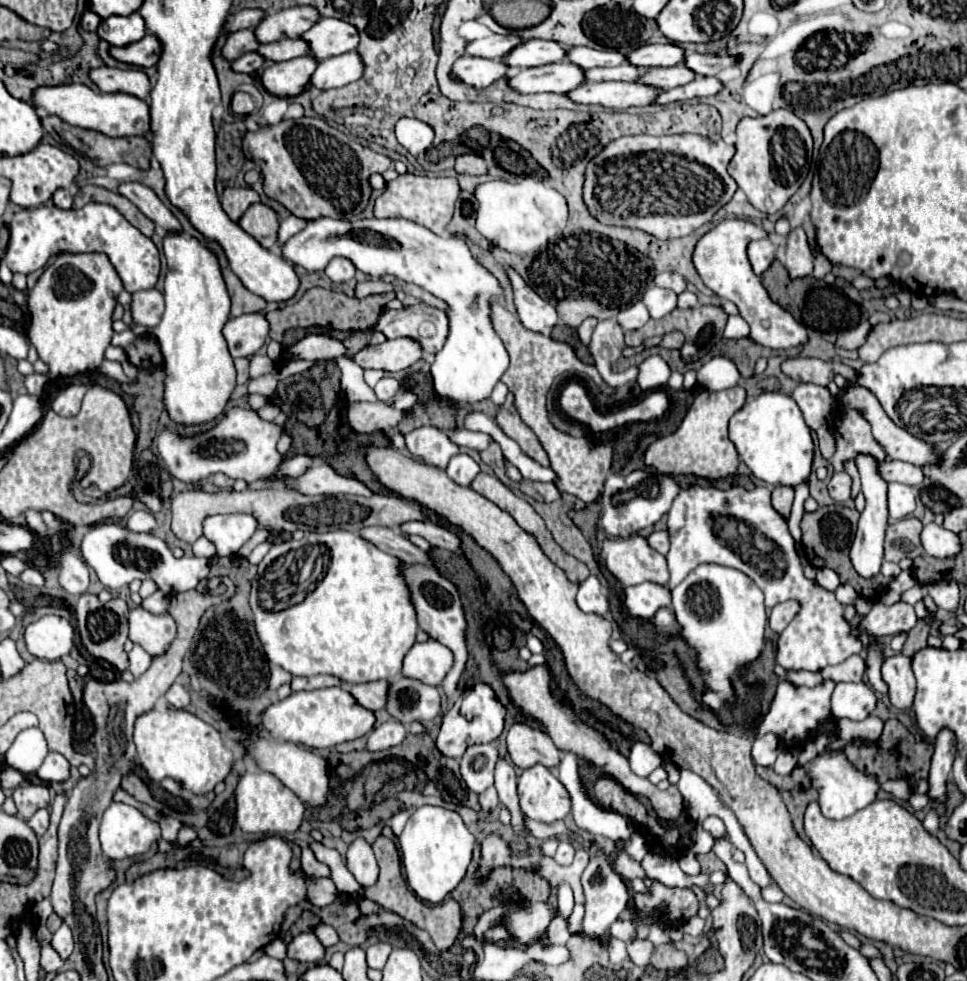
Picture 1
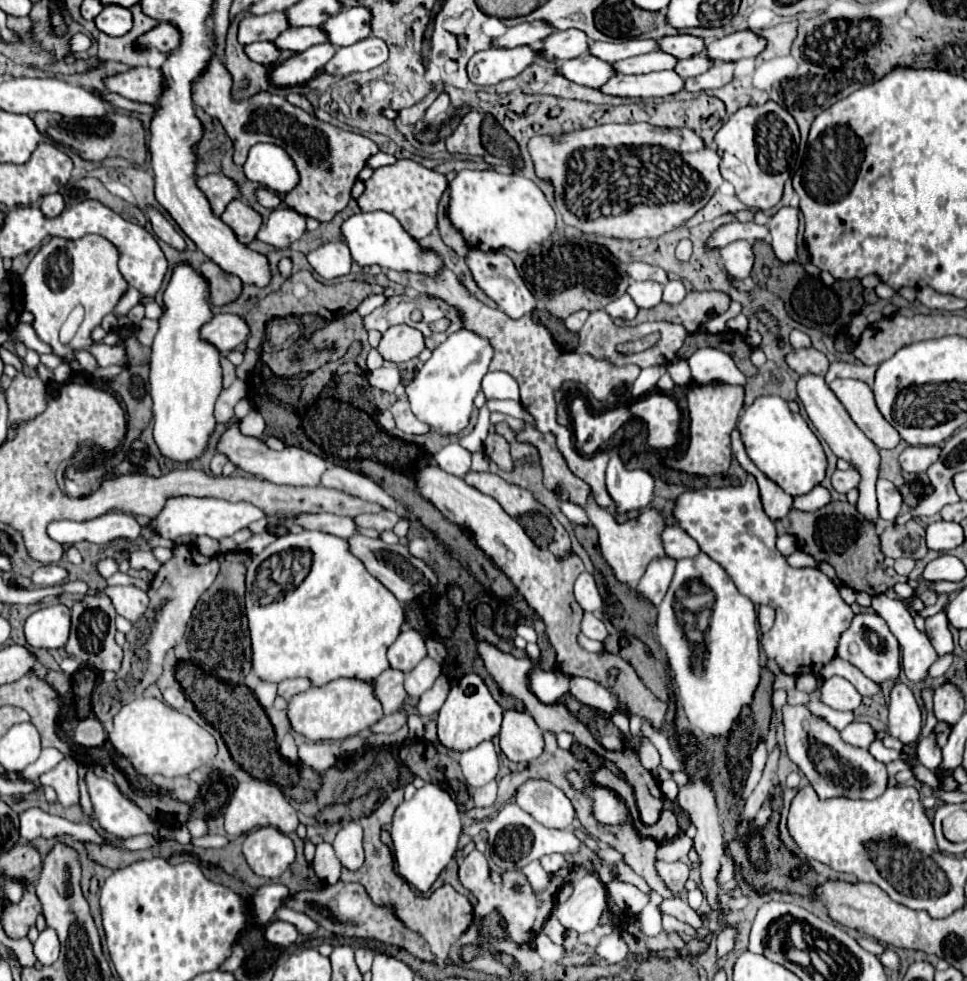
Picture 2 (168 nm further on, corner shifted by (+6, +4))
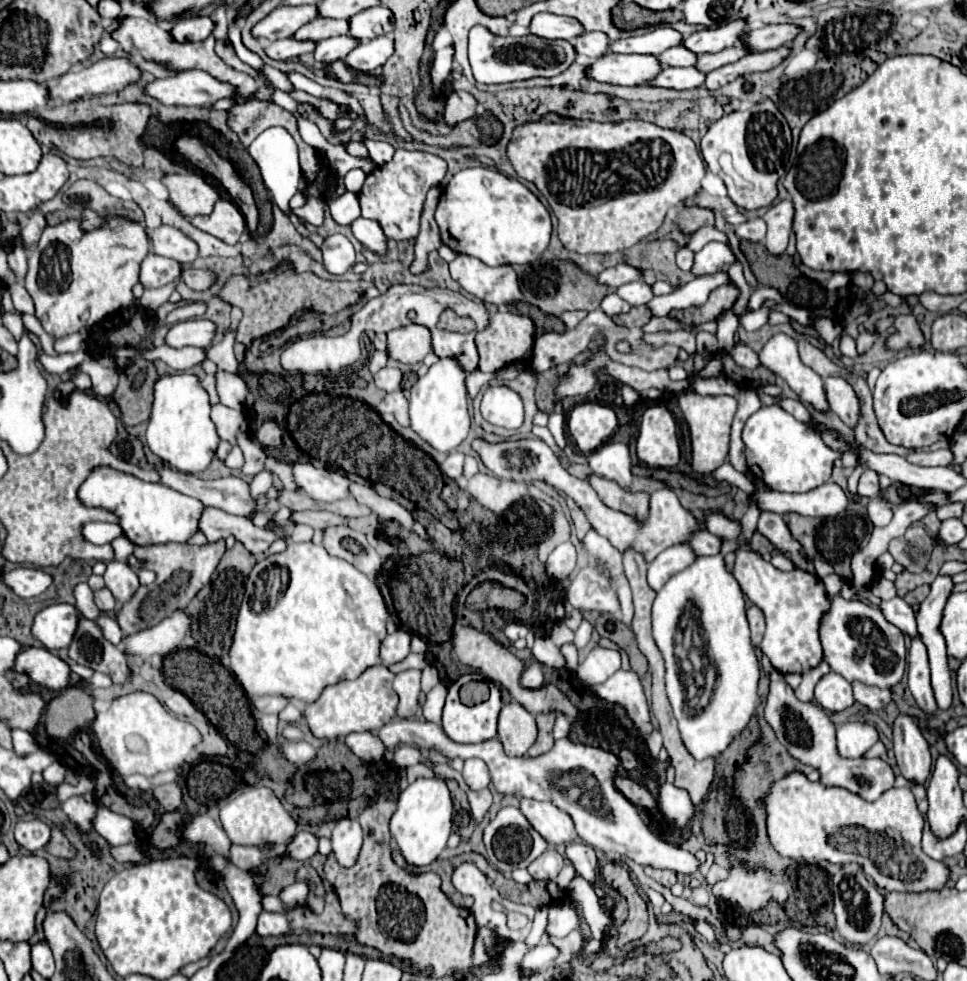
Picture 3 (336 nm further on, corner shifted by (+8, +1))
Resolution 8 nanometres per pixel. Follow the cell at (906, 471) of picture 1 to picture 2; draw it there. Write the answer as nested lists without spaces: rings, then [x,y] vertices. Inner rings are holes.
[[[906,447],[898,457],[900,469],[906,473],[924,473],[940,455],[940,447]]]

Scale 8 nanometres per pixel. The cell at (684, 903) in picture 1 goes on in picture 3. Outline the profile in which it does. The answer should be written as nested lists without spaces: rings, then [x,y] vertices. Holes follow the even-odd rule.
[[[646,866],[644,872],[646,872],[650,878],[654,878],[656,882],[660,882],[662,886],[666,886],[666,888],[670,888],[670,886],[676,884],[676,874],[674,874],[672,870],[656,870],[656,868],[652,868],[652,866]]]

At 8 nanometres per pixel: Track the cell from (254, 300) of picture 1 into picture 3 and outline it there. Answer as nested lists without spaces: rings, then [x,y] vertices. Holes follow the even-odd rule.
[[[182,268],[182,280],[192,290],[206,290],[214,282],[214,276],[210,272],[206,272],[206,270]]]

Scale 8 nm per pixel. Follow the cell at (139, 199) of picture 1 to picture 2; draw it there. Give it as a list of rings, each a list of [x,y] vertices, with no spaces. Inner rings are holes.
[[[148,205],[148,207],[146,207],[146,217],[148,217],[148,221],[152,223],[154,233],[156,233],[162,241],[166,241],[168,245],[172,245],[172,247],[176,247],[176,249],[180,249],[180,251],[186,249],[186,243],[184,243],[182,235],[174,229],[174,225],[172,225],[158,209],[154,209],[152,205]]]

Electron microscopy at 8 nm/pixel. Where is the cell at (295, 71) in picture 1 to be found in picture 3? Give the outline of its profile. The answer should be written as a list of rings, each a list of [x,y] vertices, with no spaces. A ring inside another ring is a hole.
[[[334,36],[334,38],[326,38],[320,40],[316,46],[316,60],[320,62],[334,62],[334,60],[342,60],[348,56],[348,52],[352,52],[356,46],[360,46],[362,40],[354,38],[354,36]]]

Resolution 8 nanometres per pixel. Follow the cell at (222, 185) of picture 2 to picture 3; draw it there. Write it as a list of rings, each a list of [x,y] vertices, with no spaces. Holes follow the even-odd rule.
[[[194,172],[164,174],[162,182],[168,188],[168,200],[188,218],[196,214],[210,214],[214,202],[220,198],[216,188]]]

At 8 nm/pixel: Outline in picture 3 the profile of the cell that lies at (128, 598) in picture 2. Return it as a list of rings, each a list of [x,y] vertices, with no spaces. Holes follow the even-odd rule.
[[[118,560],[108,562],[108,568],[104,572],[104,582],[114,594],[118,604],[126,602],[126,598],[132,598],[134,590],[140,586],[136,572],[126,562],[118,562]]]

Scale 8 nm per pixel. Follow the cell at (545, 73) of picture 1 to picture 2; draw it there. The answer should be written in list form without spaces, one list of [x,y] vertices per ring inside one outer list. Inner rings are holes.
[[[580,55],[576,59],[568,59],[568,61],[560,61],[556,65],[556,73],[566,77],[568,81],[576,83],[576,85],[584,85],[584,87],[600,87],[604,85],[616,71],[612,69],[610,63],[604,63],[600,59],[596,59],[594,55]]]

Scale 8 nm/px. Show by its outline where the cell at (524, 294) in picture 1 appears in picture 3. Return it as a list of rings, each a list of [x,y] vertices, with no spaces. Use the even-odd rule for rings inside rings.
[[[458,254],[450,264],[450,276],[472,296],[496,306],[522,300],[516,272],[512,266],[490,268],[474,256]]]

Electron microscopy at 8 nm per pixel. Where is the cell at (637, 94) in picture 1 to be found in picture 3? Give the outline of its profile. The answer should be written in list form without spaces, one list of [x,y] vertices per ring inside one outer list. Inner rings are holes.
[[[690,66],[690,68],[664,68],[662,74],[658,74],[658,78],[654,78],[654,82],[650,82],[652,86],[662,86],[662,88],[674,88],[674,90],[688,90],[688,88],[698,88],[704,86],[706,74],[700,72],[698,68]]]

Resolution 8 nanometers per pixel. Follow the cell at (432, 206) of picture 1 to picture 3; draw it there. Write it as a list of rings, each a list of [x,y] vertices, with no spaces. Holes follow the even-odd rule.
[[[396,150],[394,158],[382,166],[376,166],[368,176],[358,192],[362,216],[376,220],[386,238],[396,242],[412,240],[418,236],[422,202],[430,186],[440,184],[446,174],[446,162],[434,154],[420,152],[420,150]]]

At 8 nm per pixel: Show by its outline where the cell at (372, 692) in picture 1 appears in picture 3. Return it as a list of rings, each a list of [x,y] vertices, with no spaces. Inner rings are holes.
[[[420,670],[400,672],[394,680],[394,690],[400,696],[398,718],[414,718],[420,698]]]

